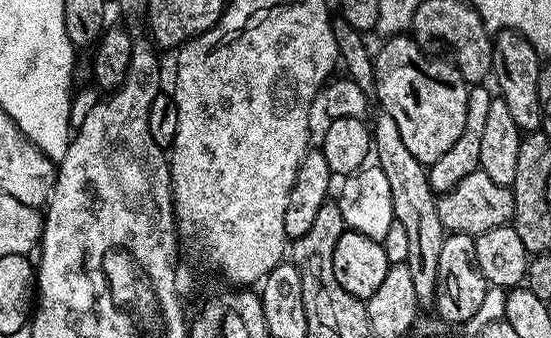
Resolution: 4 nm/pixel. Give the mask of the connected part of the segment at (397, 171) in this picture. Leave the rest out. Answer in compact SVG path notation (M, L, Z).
M380 112L376 119L371 119L372 144L374 147L374 162L382 172L386 172L386 180L390 183L390 200L392 201L392 217L402 229L406 231L406 237L410 252L408 253L407 266L410 268L410 277L414 284L414 296L421 307L431 307L436 301L436 285L438 284L438 256L442 253L442 244L446 237L446 231L442 220L438 220L436 208L437 193L433 190L425 163L419 162L406 148L402 141L402 132L398 132L398 124L394 124L394 116Z

